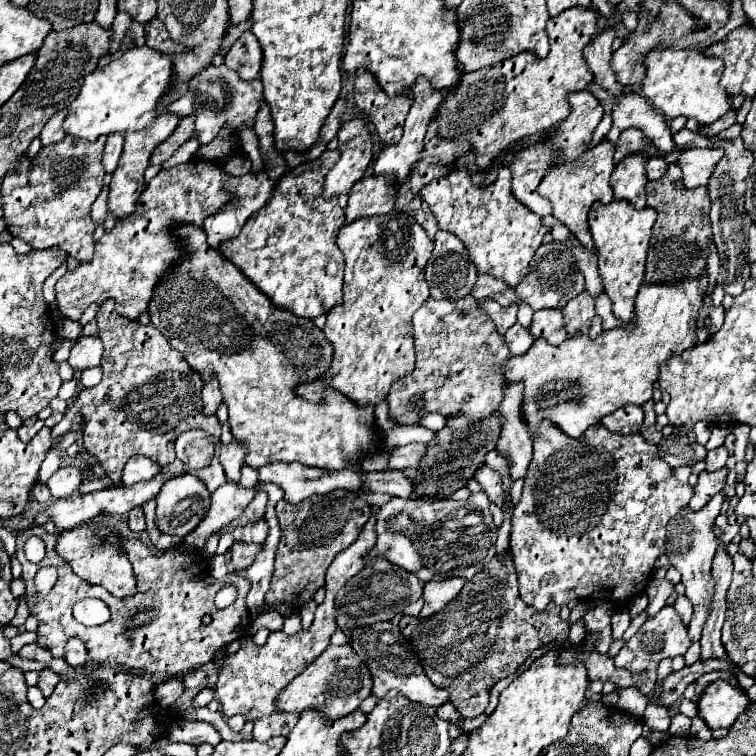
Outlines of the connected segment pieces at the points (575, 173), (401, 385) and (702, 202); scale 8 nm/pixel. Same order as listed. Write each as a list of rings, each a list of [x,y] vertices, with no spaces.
[[[602,141],[598,147],[586,151],[580,159],[572,161],[572,163],[564,163],[564,165],[556,165],[554,169],[548,171],[548,175],[542,179],[538,193],[546,199],[550,199],[552,203],[552,213],[558,221],[562,221],[572,233],[574,237],[586,247],[594,251],[594,241],[588,229],[588,211],[590,205],[594,201],[602,201],[602,203],[610,203],[614,199],[612,187],[610,187],[610,175],[614,171],[614,145],[608,141]]]
[[[468,295],[464,299],[428,299],[412,319],[414,325],[414,341],[416,341],[416,369],[396,381],[388,395],[390,417],[400,425],[418,425],[418,421],[428,413],[442,415],[464,415],[470,419],[480,419],[498,409],[504,399],[504,379],[500,373],[502,363],[510,357],[508,347],[504,345],[504,337],[492,329],[486,313],[478,307],[478,301]]]
[[[672,163],[662,179],[648,181],[646,195],[648,195],[648,207],[658,211],[658,221],[650,237],[644,283],[650,285],[664,281],[678,281],[680,277],[704,275],[708,267],[706,245],[712,239],[712,225],[710,225],[712,199],[708,197],[708,189],[706,187],[688,189],[682,181],[680,167]]]

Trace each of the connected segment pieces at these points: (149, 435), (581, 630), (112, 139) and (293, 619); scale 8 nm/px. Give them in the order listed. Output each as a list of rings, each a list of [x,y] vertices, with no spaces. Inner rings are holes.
[[[108,299],[100,305],[96,313],[98,321],[98,337],[104,341],[104,355],[102,355],[102,381],[92,387],[92,389],[82,389],[78,393],[78,399],[72,403],[72,411],[76,411],[84,419],[84,447],[90,455],[94,455],[106,475],[114,481],[120,483],[122,479],[122,469],[126,461],[132,455],[146,455],[158,465],[168,465],[176,459],[174,453],[174,441],[180,433],[190,431],[190,429],[202,429],[208,435],[212,435],[216,441],[220,439],[220,421],[216,417],[206,417],[200,409],[202,397],[200,397],[200,387],[202,387],[202,377],[172,349],[166,341],[166,337],[150,323],[150,325],[140,325],[138,321],[124,319],[116,313],[114,301]]]
[[[578,621],[578,623],[574,623],[574,625],[570,627],[570,643],[572,643],[574,647],[582,647],[586,635],[588,635],[588,631],[586,631],[584,623]]]
[[[120,133],[108,135],[106,149],[104,149],[104,159],[102,159],[102,165],[104,165],[106,173],[114,173],[114,169],[118,165],[118,159],[122,155],[122,147],[124,147],[124,137]]]
[[[291,615],[288,619],[284,619],[282,631],[286,634],[293,635],[302,630],[301,618],[299,615]]]

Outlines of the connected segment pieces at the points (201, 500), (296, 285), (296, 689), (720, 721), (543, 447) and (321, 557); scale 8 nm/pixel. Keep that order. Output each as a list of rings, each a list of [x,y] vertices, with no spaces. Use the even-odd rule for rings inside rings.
[[[196,475],[170,479],[156,497],[156,521],[162,533],[184,537],[196,529],[210,507],[210,491]]]
[[[326,151],[320,159],[312,159],[304,165],[298,165],[290,173],[286,173],[276,185],[274,193],[268,203],[254,213],[246,225],[242,227],[240,235],[232,241],[220,245],[220,253],[224,259],[234,263],[270,301],[274,307],[286,309],[298,317],[314,319],[322,313],[328,313],[332,307],[340,305],[342,301],[342,269],[344,257],[336,245],[336,237],[340,227],[346,221],[344,209],[338,205],[338,199],[324,199],[324,177],[340,159],[340,151]],[[330,265],[336,267],[336,273],[330,273]]]
[[[330,645],[310,667],[306,667],[288,687],[278,695],[276,709],[280,713],[302,713],[308,709],[324,713],[328,719],[340,719],[356,711],[372,691],[372,677],[364,661],[350,649],[350,645]]]
[[[714,681],[698,701],[700,717],[708,723],[710,729],[732,727],[742,713],[752,707],[750,697],[744,689],[734,687],[730,681]]]
[[[542,421],[536,433],[536,441],[534,441],[534,457],[532,463],[528,467],[526,473],[526,481],[524,481],[524,491],[522,491],[522,499],[520,503],[514,507],[512,513],[512,533],[510,533],[510,551],[514,555],[514,565],[518,571],[518,583],[520,583],[520,597],[524,599],[526,605],[532,605],[534,609],[542,611],[550,601],[554,601],[556,605],[562,605],[566,601],[592,601],[592,599],[600,599],[600,601],[610,601],[610,603],[628,603],[630,597],[642,595],[648,587],[648,581],[652,579],[652,569],[654,563],[658,561],[660,555],[666,553],[666,525],[672,517],[676,517],[676,513],[680,513],[680,509],[688,507],[688,501],[692,499],[694,489],[688,483],[680,483],[674,475],[672,475],[672,467],[660,457],[656,445],[648,443],[642,439],[642,435],[622,435],[622,433],[612,433],[608,431],[604,425],[596,425],[592,429],[586,431],[584,437],[580,439],[572,439],[566,437],[560,429],[556,429],[556,425],[552,425],[550,421]]]
[[[336,489],[332,493],[310,497],[298,505],[280,501],[276,505],[276,513],[282,537],[276,549],[276,563],[266,601],[300,607],[314,597],[318,587],[324,585],[324,577],[332,559],[358,539],[362,527],[372,515],[372,505],[362,501],[354,491]]]

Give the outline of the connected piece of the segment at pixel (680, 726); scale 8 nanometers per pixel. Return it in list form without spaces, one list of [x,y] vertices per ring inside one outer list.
[[[672,717],[672,725],[668,729],[670,735],[684,735],[690,731],[690,719],[688,717]]]

